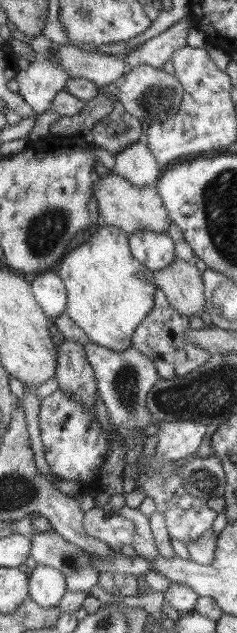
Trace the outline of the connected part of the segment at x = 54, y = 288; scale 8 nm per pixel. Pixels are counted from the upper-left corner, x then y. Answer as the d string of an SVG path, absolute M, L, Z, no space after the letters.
M57 271L38 273L30 283L30 287L34 300L50 320L56 320L65 313L67 291Z

